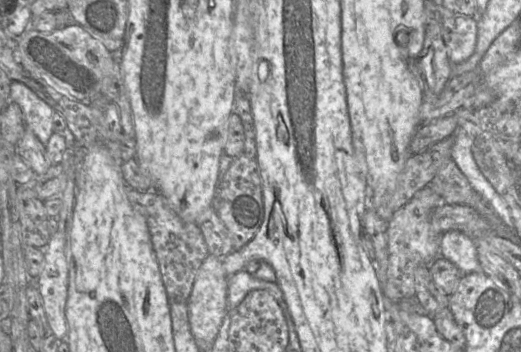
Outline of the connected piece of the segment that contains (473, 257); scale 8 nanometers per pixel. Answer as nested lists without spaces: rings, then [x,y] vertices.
[[[450,230],[441,235],[440,256],[453,263],[462,274],[481,272],[473,237]]]

